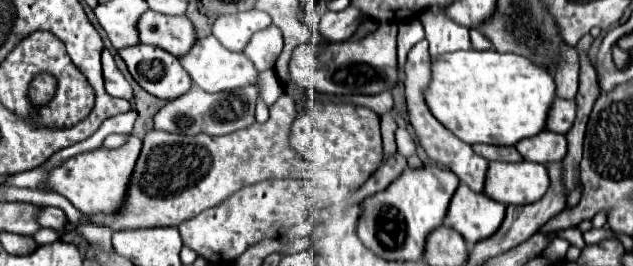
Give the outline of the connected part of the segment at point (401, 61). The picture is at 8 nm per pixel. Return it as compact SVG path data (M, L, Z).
M409 18L409 20L399 24L399 42L397 42L397 66L399 66L399 70L403 70L403 66L407 62L407 52L411 50L411 46L423 38L425 38L423 26L417 18Z

